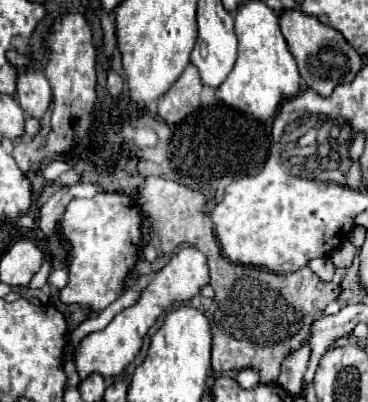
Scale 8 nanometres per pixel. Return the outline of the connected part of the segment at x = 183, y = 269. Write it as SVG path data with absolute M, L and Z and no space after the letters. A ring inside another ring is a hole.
M183 247L177 255L171 257L171 261L155 275L155 279L143 289L141 299L129 307L123 309L115 319L101 331L89 333L81 339L79 347L75 349L75 369L81 379L87 379L91 373L99 373L103 377L115 377L119 375L139 353L141 341L149 327L157 321L157 317L175 301L189 301L193 299L203 285L209 283L209 271L207 271L207 259L201 251L195 251L191 247Z

